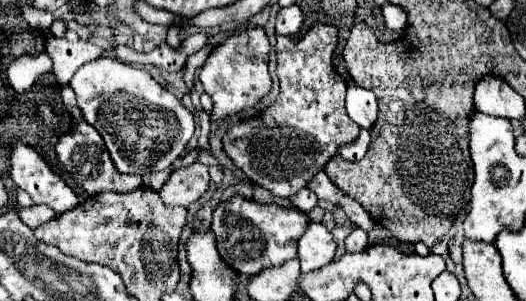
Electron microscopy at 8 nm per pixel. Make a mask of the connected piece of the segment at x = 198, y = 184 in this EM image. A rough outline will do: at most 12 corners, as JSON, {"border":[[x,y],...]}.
{"border":[[194,161],[172,173],[160,197],[188,207],[206,193],[208,167]]}

